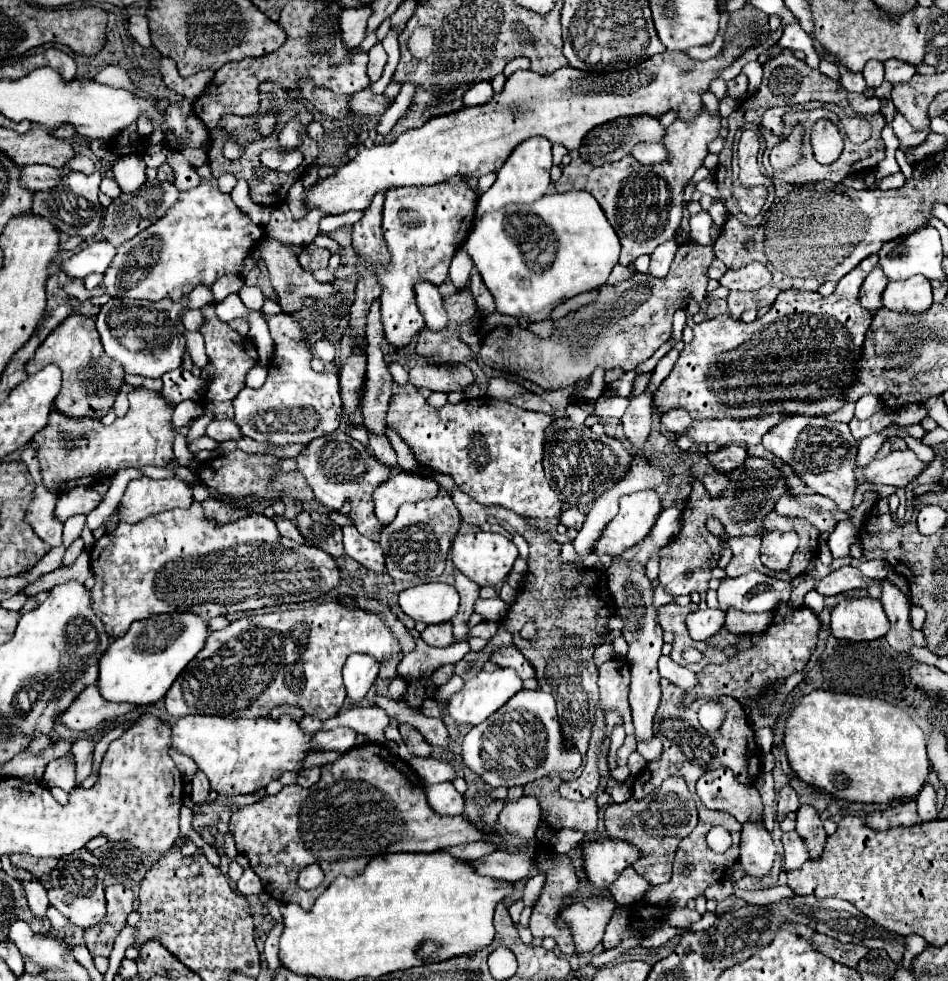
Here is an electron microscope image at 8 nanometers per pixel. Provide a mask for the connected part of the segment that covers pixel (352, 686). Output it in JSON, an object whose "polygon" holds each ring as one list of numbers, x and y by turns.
{"polygon":[[350,655,344,665,344,687,350,701,362,701,378,677,380,663,368,655]]}

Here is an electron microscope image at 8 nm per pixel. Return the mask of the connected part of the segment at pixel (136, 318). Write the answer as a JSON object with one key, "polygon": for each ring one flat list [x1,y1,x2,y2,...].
{"polygon":[[196,287,190,295,182,301,134,301,128,297,110,299,102,305,100,315,96,317,96,327,104,345,104,351,110,359,118,361,126,373,142,375,142,377,162,377,166,371,182,367,184,353,186,353,186,337,182,315,190,309,200,309,202,305,212,303,212,295,208,287]]}

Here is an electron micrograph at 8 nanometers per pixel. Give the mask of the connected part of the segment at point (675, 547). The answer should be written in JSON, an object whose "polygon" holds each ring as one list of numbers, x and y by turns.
{"polygon":[[694,481,692,493,682,511,682,529,680,529,678,537,662,549,662,555,660,555,658,581,672,597,690,595,694,591,698,591,698,593,708,591,708,581,710,581,708,571,716,565,722,547,720,547,720,539,706,531,706,517,722,515,722,507,726,507,724,499,714,499,714,497,706,495,706,489,702,487,702,483]]}

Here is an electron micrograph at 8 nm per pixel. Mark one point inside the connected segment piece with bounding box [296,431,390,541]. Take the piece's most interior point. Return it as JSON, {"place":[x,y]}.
{"place":[338,468]}

